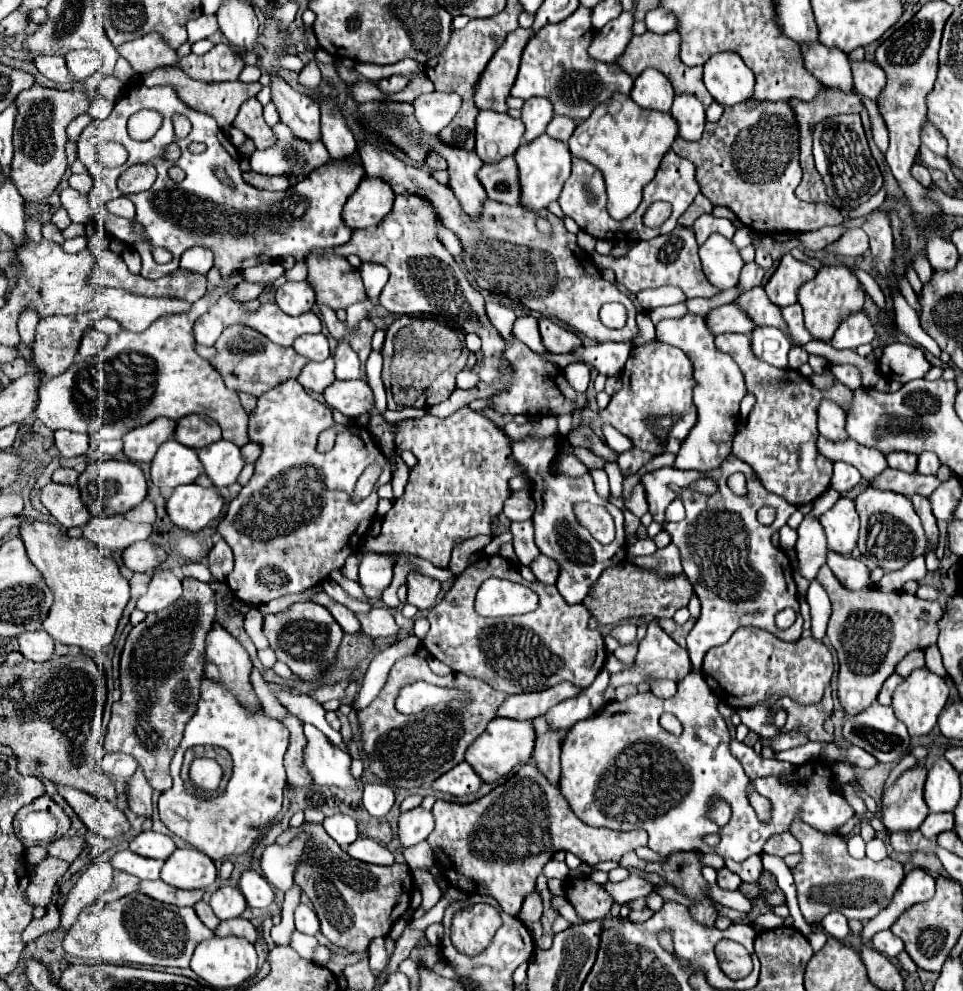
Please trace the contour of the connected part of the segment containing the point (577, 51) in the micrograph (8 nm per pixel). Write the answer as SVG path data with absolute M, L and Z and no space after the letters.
M578 7L568 19L546 25L536 33L528 45L524 47L520 71L516 83L512 87L512 97L530 99L536 95L548 97L554 103L556 115L570 115L578 121L588 119L596 105L604 103L612 93L630 93L634 79L618 65L606 65L588 57L588 47L594 37L594 29L590 23L590 9Z

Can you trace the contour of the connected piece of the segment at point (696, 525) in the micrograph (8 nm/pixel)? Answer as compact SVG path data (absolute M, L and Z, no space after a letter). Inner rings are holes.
M728 455L722 465L718 469L712 469L708 473L700 473L700 471L680 471L676 467L666 467L666 469L658 469L658 471L652 471L652 473L646 473L642 477L642 485L646 487L646 495L648 495L648 505L650 505L650 513L654 517L654 521L662 523L664 521L664 511L666 507L672 503L674 499L674 491L670 489L670 483L678 485L678 487L684 487L682 489L682 501L686 505L686 519L680 521L680 523L664 523L664 531L670 533L672 537L672 543L680 549L682 553L682 567L684 567L684 573L686 577L690 579L690 583L694 585L694 591L700 599L700 605L702 605L702 615L698 617L698 621L694 623L692 631L688 633L686 637L686 649L688 649L688 655L690 655L690 661L692 661L692 669L700 669L702 667L702 659L706 655L708 649L716 647L716 645L722 645L726 643L732 633L740 627L760 627L772 635L778 635L778 639L784 639L786 643L794 643L800 639L802 635L802 617L798 613L798 601L796 597L788 591L788 585L786 585L786 579L784 579L784 567L780 565L778 561L778 555L780 555L780 549L776 549L772 543L770 543L770 537L774 531L778 531L782 525L786 525L788 517L796 511L796 507L792 503L788 503L784 497L780 495L772 495L770 491L764 489L764 485L760 483L760 479L756 477L756 473L750 469L748 463L740 461L738 457L734 455ZM734 471L742 471L746 475L746 485L748 485L748 495L746 497L738 497L734 495L728 485L726 485L726 479L728 475L732 475ZM700 477L712 477L714 481L718 481L718 491L710 497L706 495L700 495L700 493L694 493L690 489L686 489L692 481L700 479ZM760 507L772 507L776 509L776 519L770 527L764 527L758 523L756 519L756 513ZM786 607L792 607L798 615L796 615L796 623L786 629L786 631L780 631L774 623L774 615Z

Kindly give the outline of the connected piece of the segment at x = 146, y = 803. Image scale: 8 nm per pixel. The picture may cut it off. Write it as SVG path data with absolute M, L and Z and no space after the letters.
M140 769L132 775L130 781L130 791L128 791L128 805L136 815L142 815L146 819L152 817L152 787L146 783L144 775L140 773Z

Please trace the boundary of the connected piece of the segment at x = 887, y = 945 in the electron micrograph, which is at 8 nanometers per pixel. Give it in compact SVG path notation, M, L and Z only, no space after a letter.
M890 929L876 933L876 935L872 937L872 945L874 945L876 951L880 951L880 953L884 953L884 955L888 955L888 957L896 957L900 951L904 951L902 941L900 941Z

